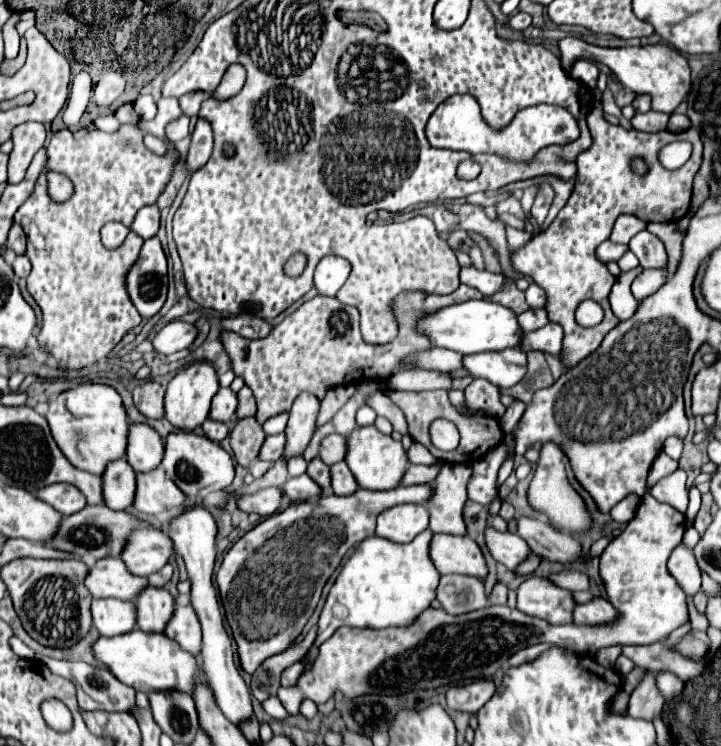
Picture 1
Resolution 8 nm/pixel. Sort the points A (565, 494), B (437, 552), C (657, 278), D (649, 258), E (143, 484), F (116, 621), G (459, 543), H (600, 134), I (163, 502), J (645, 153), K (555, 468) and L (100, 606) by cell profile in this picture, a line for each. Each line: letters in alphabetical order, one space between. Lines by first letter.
A K
B G
C
D
E I
F L
H J

